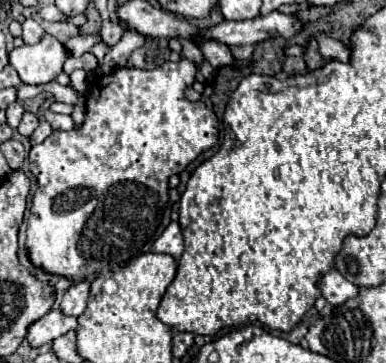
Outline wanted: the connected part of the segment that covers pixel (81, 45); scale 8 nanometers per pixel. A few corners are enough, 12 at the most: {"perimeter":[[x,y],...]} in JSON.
{"perimeter":[[75,35],[67,41],[67,51],[81,57],[101,35]]}

